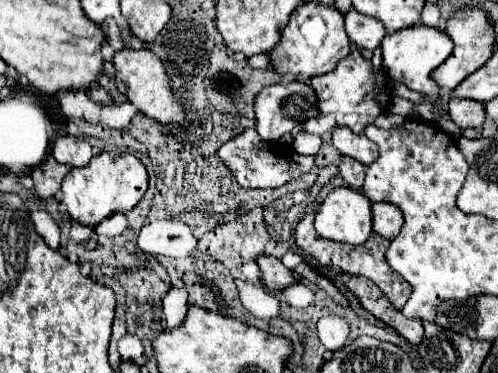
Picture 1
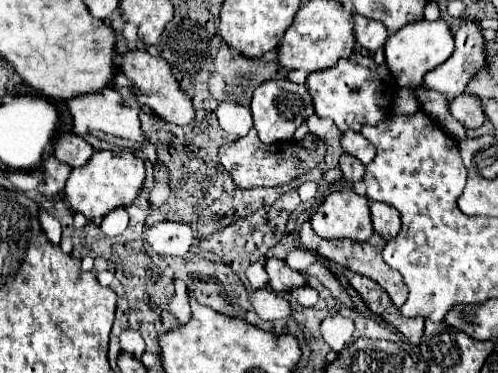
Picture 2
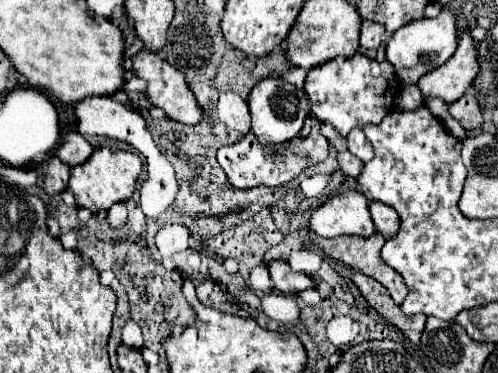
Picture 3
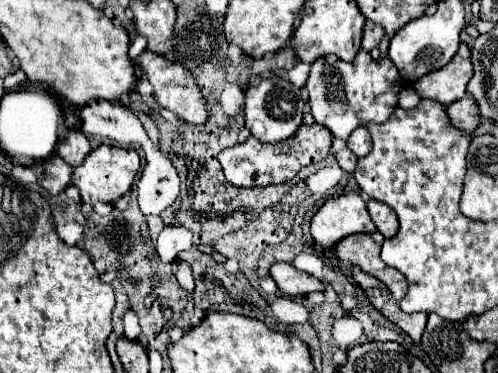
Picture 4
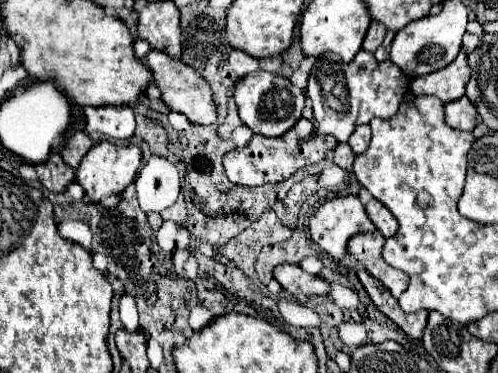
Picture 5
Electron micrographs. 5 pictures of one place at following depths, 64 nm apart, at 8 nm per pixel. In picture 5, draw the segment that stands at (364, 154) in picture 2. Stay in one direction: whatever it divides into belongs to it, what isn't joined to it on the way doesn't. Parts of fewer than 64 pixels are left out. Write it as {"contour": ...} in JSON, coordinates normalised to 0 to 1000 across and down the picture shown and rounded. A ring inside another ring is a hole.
{"contour":[[[723,338],[715,343],[715,354],[707,354],[699,391],[707,397],[711,413],[727,413],[743,386],[743,338]]]}

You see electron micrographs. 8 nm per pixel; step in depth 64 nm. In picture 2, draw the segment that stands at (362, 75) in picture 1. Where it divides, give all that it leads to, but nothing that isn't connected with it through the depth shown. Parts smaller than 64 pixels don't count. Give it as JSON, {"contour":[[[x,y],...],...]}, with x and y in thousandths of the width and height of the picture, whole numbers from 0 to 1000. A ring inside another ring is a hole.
{"contour":[[[707,145],[703,155],[687,155],[671,182],[622,198],[614,220],[631,268],[635,306],[643,316],[667,316],[683,354],[723,354],[731,332],[759,332],[787,290],[791,214],[783,209],[775,177],[767,177],[763,214],[759,177],[751,177],[751,161],[743,150]]]}

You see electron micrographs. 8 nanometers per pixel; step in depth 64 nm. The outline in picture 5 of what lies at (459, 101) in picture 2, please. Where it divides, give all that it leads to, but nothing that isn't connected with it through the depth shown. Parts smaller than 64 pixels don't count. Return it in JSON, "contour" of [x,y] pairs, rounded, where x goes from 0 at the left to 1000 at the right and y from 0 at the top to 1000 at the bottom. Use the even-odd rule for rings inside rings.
{"contour":[[[928,257],[924,268],[912,268],[912,273],[900,273],[896,279],[896,327],[908,343],[948,354],[952,338],[960,332],[956,327],[956,311],[960,311],[956,284],[936,257]]]}

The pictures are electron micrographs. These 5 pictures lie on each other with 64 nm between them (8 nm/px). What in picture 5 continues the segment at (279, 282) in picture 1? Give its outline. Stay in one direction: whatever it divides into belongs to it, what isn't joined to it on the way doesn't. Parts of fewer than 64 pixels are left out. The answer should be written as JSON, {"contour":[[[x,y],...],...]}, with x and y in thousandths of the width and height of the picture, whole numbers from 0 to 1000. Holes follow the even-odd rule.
{"contour":[[[562,708],[550,718],[550,745],[566,761],[578,788],[622,788],[622,735],[614,735],[602,713],[590,708]]]}

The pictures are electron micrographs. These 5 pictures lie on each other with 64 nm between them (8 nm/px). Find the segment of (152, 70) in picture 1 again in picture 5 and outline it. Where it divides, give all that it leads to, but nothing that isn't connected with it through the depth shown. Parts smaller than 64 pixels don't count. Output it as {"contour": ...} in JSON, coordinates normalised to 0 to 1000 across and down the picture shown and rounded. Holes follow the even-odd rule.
{"contour":[[[301,134],[293,145],[293,172],[305,193],[309,231],[321,241],[325,273],[341,295],[369,306],[390,332],[426,332],[426,327],[434,327],[434,284],[426,273],[426,241],[418,236],[414,214],[402,214],[402,204],[394,204],[394,188],[386,188],[369,166],[345,161],[341,150],[333,150],[325,139],[313,139],[313,134]]]}

